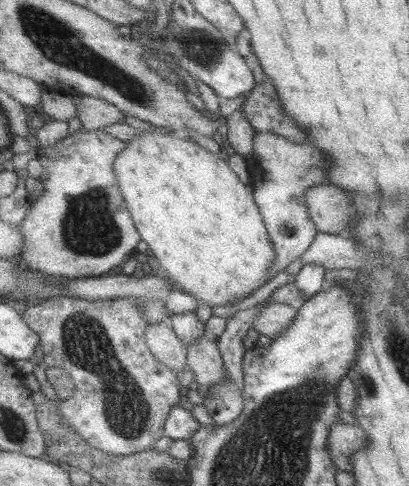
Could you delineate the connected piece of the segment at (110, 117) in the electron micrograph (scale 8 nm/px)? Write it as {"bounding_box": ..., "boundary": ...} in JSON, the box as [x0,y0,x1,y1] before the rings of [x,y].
{"bounding_box":[75,94,127,131],"boundary":[[[77,94],[76,96],[75,105],[79,109],[79,117],[85,123],[84,129],[87,131],[104,129],[112,123],[123,122],[123,119],[127,116],[116,105],[104,99],[84,94]]]}

